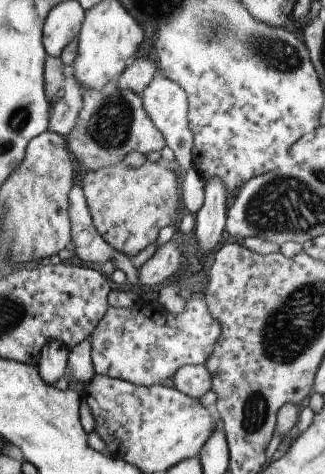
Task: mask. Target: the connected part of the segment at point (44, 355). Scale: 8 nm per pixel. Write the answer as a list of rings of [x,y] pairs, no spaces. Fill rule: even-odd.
[[[47,341],[47,344],[44,347],[41,347],[35,367],[37,368],[39,377],[41,377],[47,385],[52,386],[53,383],[66,372],[67,356],[68,350],[63,347],[59,341]]]

